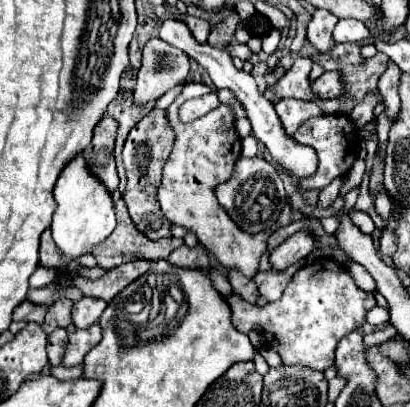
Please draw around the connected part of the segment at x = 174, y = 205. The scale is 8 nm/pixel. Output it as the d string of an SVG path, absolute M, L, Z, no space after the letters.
M187 83L180 95L172 101L172 105L166 109L166 119L176 133L176 147L172 149L164 165L162 183L158 187L156 199L160 203L164 217L172 225L180 225L188 231L194 231L198 241L218 259L220 265L238 267L244 277L252 279L258 273L258 259L266 249L268 237L276 229L292 222L291 205L287 200L276 224L256 235L248 235L240 227L236 227L236 223L228 217L224 207L220 207L214 189L232 177L234 163L240 157L240 137L234 129L234 111L230 105L220 103L214 111L192 123L178 121L178 107L184 103L184 99L203 96L210 92L210 87L205 84Z

